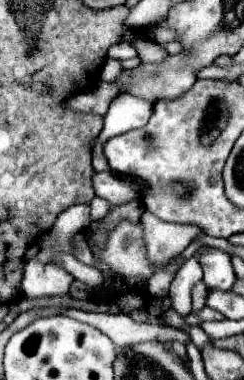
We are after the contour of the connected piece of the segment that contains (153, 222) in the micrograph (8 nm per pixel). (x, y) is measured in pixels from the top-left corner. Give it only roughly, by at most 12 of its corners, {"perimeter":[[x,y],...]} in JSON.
{"perimeter":[[142,213],[146,259],[154,267],[180,255],[196,225]]}

